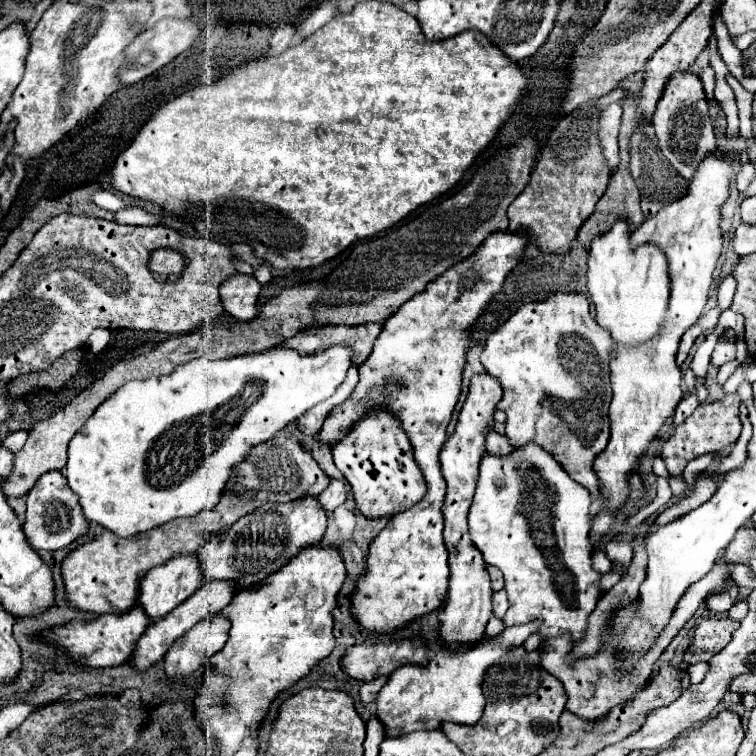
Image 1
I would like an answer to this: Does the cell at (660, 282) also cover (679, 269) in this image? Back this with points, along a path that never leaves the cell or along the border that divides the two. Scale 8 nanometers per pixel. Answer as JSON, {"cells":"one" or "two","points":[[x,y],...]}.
{"cells":"two","points":[[654,337],[662,328],[662,324],[664,324],[670,303],[671,278],[668,257],[656,244],[645,243],[633,247],[631,245],[631,237]]}

